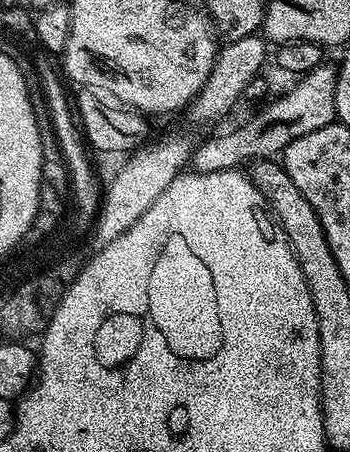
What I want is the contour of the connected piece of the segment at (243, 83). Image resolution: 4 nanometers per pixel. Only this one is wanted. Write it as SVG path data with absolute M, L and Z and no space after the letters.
M261 35L235 39L220 46L217 60L211 67L211 75L207 75L207 83L199 91L195 100L190 101L187 106L189 113L189 125L193 129L205 129L216 121L227 116L237 105L237 100L245 97L247 83L258 80L261 68L265 65L265 56L270 56L271 49L266 38Z

